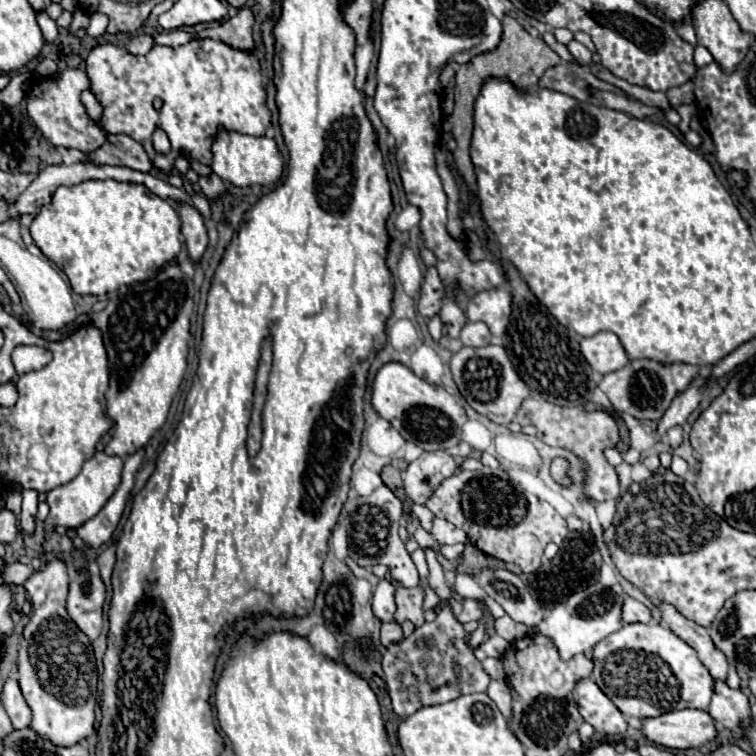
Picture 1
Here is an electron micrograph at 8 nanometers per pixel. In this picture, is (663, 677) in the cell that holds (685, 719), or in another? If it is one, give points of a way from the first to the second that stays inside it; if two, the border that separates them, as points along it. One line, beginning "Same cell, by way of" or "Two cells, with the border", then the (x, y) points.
Two cells, with the border (637, 721), (642, 718), (660, 716), (660, 714), (665, 714), (666, 712), (673, 712), (674, 710), (696, 709), (708, 711)

